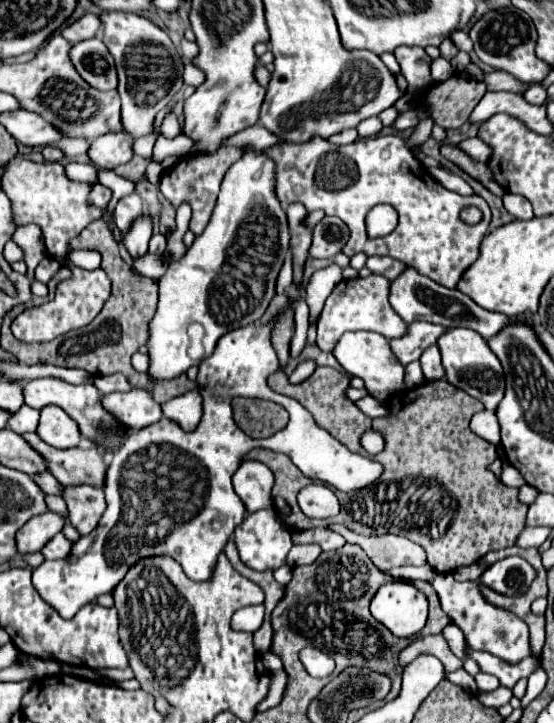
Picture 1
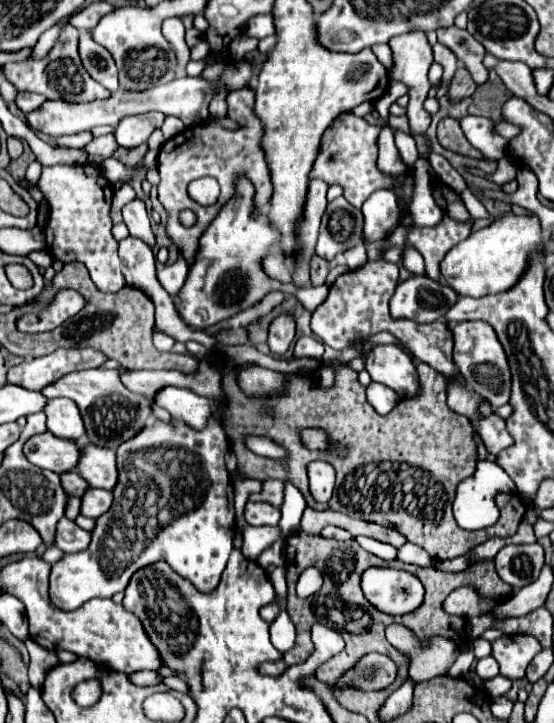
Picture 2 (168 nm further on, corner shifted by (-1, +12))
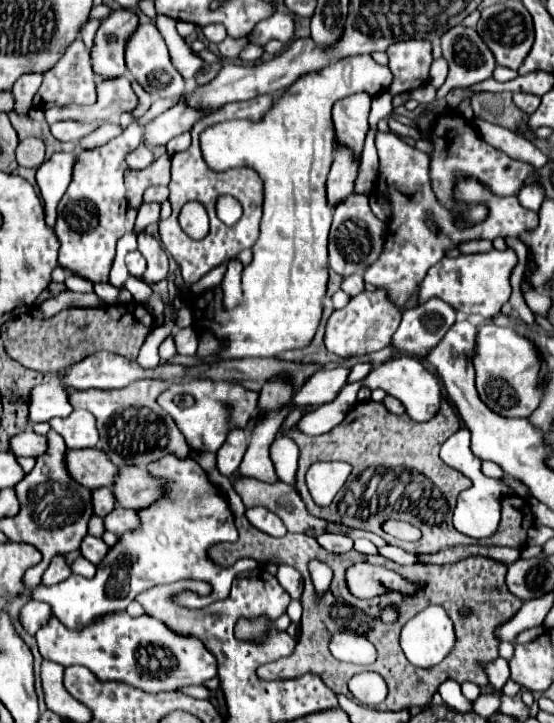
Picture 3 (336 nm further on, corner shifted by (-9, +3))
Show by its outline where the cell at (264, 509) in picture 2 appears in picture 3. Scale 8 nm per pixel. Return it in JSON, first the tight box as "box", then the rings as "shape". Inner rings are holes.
{"box":[247,507,287,537],"shape":[[[265,507],[247,509],[247,519],[251,521],[253,527],[257,527],[259,531],[263,531],[263,533],[267,533],[271,537],[283,537],[287,533],[283,521]]]}

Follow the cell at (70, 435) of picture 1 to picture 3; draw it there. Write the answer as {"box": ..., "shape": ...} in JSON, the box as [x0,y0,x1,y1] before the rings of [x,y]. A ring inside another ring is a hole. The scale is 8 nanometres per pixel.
{"box":[49,411,99,449],"shape":[[[73,411],[67,419],[49,421],[53,431],[57,431],[69,449],[85,449],[95,447],[99,441],[99,433],[95,427],[95,417],[87,411]]]}

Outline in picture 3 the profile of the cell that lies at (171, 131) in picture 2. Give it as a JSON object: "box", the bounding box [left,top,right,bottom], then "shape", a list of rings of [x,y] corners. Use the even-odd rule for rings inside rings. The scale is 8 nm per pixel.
{"box":[165,133,191,155],"shape":[[[183,133],[183,135],[173,137],[165,147],[167,147],[167,153],[169,153],[169,155],[175,155],[175,153],[179,153],[179,151],[189,149],[189,145],[191,145],[191,135],[189,135],[189,133]]]}

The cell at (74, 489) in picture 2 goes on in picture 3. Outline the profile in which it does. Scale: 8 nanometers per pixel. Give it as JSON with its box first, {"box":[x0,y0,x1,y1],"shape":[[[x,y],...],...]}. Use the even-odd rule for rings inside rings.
{"box":[93,487,117,517],"shape":[[[101,487],[101,489],[93,491],[93,509],[95,509],[95,515],[107,517],[115,507],[117,507],[117,501],[113,497],[113,489]]]}

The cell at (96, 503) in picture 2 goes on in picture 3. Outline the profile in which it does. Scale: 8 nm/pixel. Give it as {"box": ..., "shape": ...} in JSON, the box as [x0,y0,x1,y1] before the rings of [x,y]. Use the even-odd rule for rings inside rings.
{"box":[105,507,141,535],"shape":[[[117,507],[113,513],[109,513],[107,517],[105,517],[105,527],[107,527],[107,531],[111,531],[111,533],[115,533],[115,535],[123,535],[123,533],[127,533],[127,531],[135,531],[135,529],[139,529],[139,525],[141,525],[141,521],[139,521],[139,517],[137,517],[137,511],[131,511],[131,509],[121,509],[121,507]]]}

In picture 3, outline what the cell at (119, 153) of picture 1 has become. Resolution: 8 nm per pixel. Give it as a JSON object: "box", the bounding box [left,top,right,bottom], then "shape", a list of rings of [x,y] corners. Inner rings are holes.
{"box":[145,103,205,145],"shape":[[[179,103],[147,123],[145,145],[167,145],[169,139],[191,131],[191,127],[203,117],[205,113],[197,113],[195,109],[189,109],[189,105]]]}

